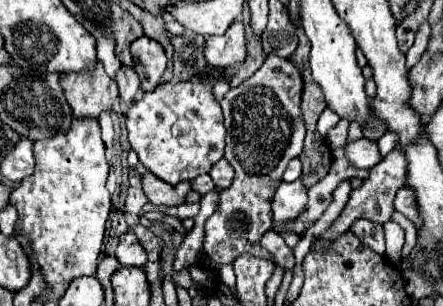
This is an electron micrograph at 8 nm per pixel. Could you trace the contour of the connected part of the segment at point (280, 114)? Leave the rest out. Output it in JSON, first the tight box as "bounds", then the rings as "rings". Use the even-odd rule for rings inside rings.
{"bounds":[198,54,306,284],"rings":[[[270,54],[254,76],[244,80],[240,86],[230,88],[226,98],[222,98],[222,102],[220,102],[224,118],[226,118],[224,120],[224,126],[226,126],[226,154],[224,154],[224,158],[234,168],[236,176],[228,188],[220,190],[218,208],[204,224],[202,258],[198,262],[198,266],[206,270],[208,280],[214,280],[216,284],[220,284],[220,278],[218,278],[220,268],[224,264],[234,264],[234,258],[238,258],[242,254],[272,260],[268,250],[264,250],[260,246],[260,238],[272,226],[270,204],[272,204],[272,196],[274,196],[276,188],[282,182],[282,174],[284,174],[288,162],[302,152],[306,128],[302,122],[300,100],[302,100],[302,74],[294,66],[294,62],[290,62],[290,58],[280,58],[276,54]]]}

